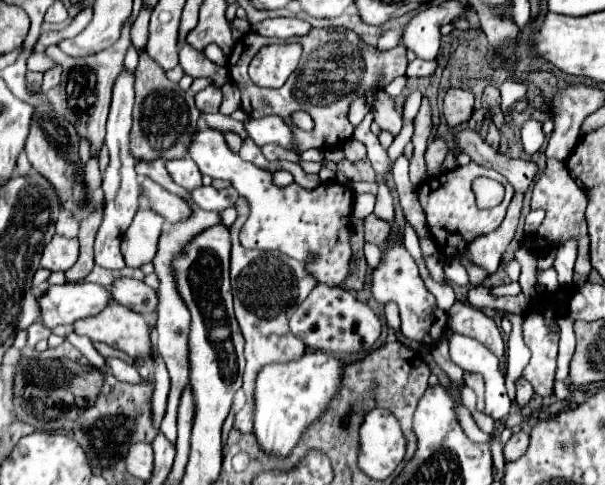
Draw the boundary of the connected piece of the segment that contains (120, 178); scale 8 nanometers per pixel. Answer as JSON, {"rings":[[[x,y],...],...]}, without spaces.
{"rings":[[[122,72],[114,84],[112,94],[112,106],[110,116],[106,124],[106,146],[110,152],[108,168],[102,176],[101,189],[104,190],[104,218],[100,224],[100,230],[96,234],[94,244],[94,262],[108,270],[122,270],[124,258],[120,252],[120,238],[128,230],[136,210],[138,210],[138,198],[140,198],[140,184],[136,180],[134,172],[134,156],[130,152],[130,126],[132,126],[132,104],[134,104],[134,76],[128,72]]]}

